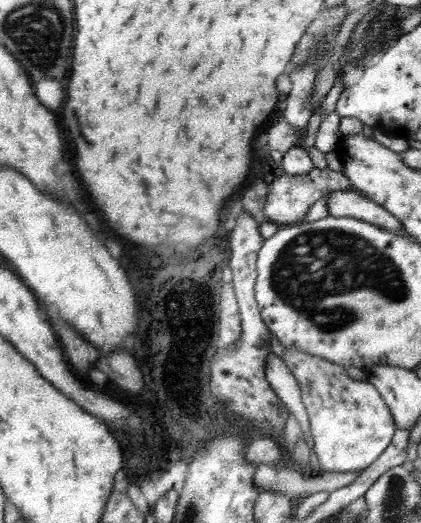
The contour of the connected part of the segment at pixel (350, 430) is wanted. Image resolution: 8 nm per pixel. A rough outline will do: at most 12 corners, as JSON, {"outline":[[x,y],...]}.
{"outline":[[284,349],[323,471],[370,467],[396,425],[343,365]]}

